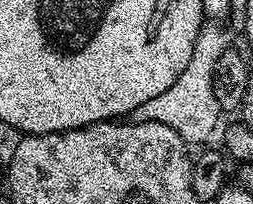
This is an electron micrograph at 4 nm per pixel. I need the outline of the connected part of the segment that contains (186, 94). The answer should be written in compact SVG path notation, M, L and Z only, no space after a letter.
M204 25L193 45L193 57L189 57L189 65L185 65L181 77L177 77L177 81L173 81L165 93L145 101L145 105L137 105L137 109L131 111L130 122L157 121L157 125L169 125L169 129L177 129L179 136L189 145L205 142L214 133L221 118L217 93L213 93L213 73L221 53L228 49L227 31L223 25Z

